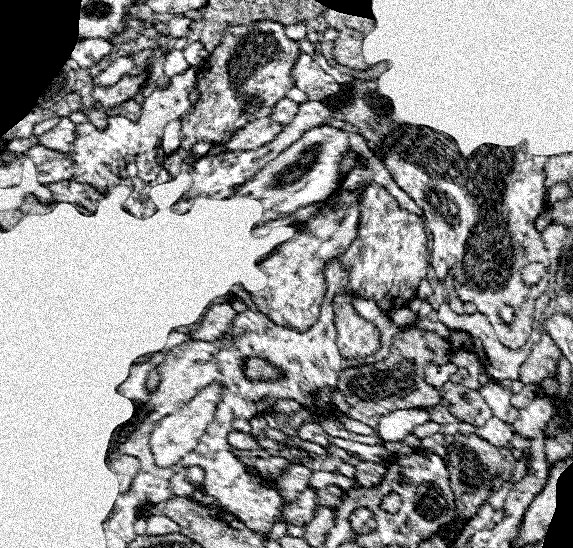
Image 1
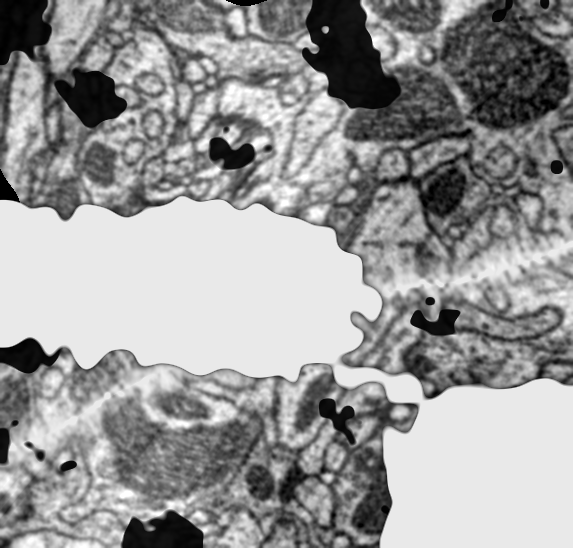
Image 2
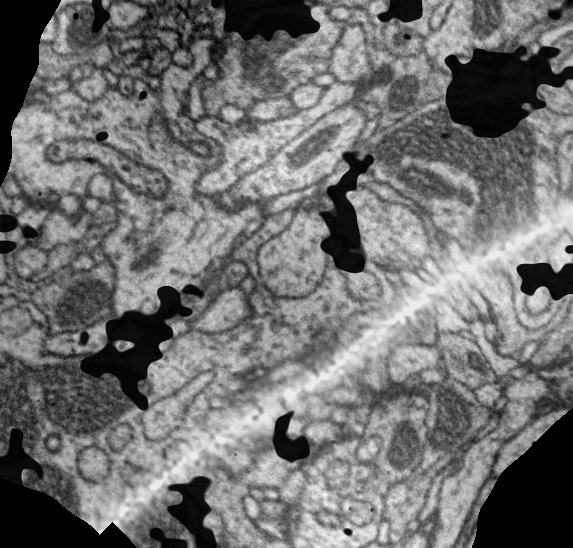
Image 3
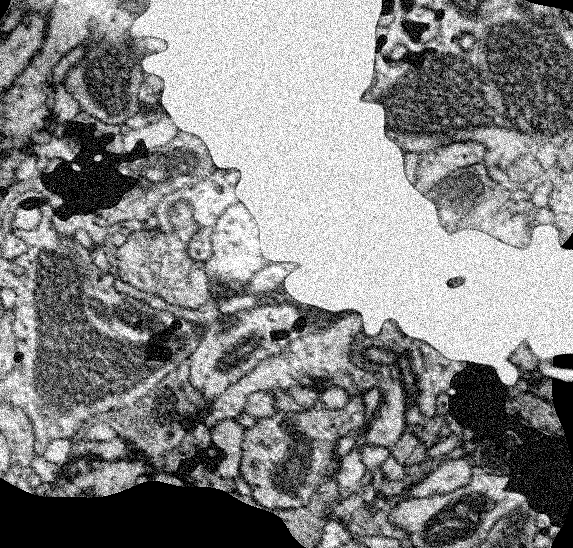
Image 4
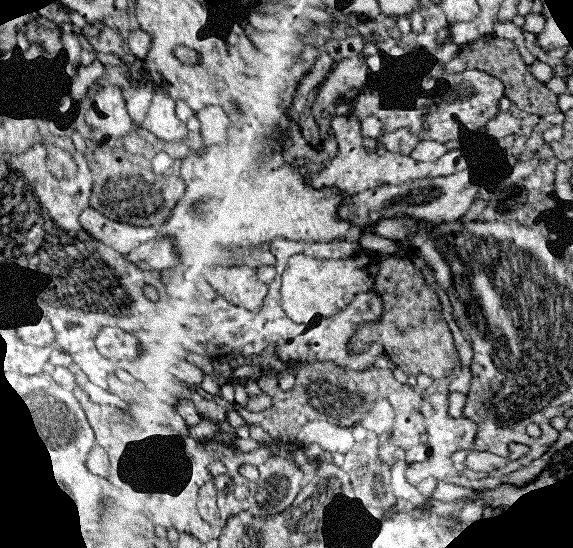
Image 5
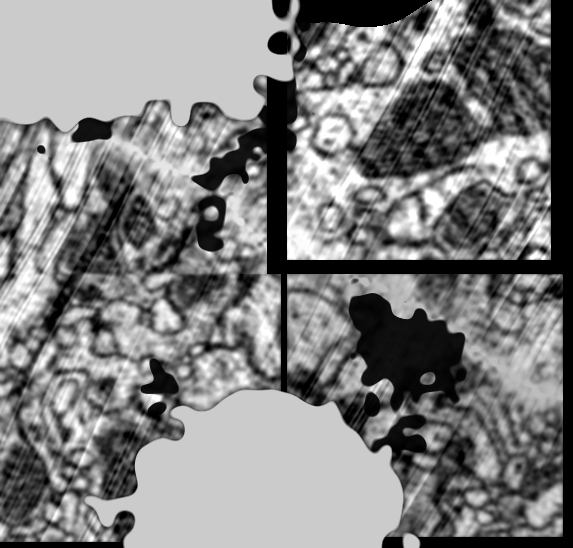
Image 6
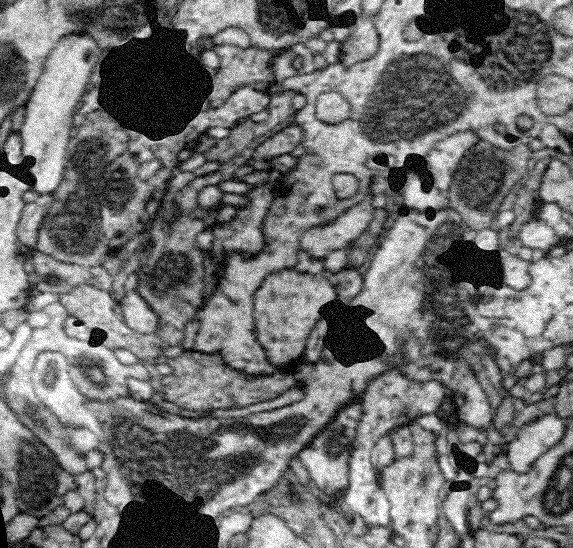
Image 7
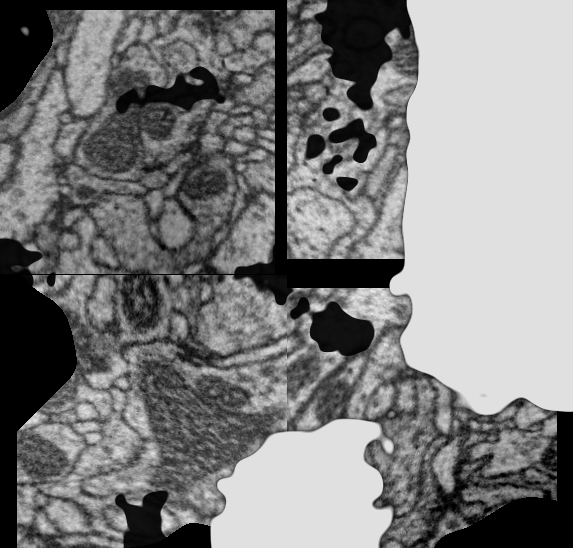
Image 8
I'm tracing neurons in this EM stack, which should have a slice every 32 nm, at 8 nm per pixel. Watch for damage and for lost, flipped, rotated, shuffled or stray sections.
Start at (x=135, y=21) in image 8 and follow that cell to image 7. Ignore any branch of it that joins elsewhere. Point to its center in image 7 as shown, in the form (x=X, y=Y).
(x=90, y=102)

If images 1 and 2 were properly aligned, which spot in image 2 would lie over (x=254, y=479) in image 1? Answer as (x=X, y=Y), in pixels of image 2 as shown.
(x=240, y=118)

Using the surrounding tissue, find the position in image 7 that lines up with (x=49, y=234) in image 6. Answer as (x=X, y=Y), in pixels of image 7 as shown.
(x=26, y=211)

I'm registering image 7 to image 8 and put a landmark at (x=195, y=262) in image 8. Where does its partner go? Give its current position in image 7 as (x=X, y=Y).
(x=175, y=345)

